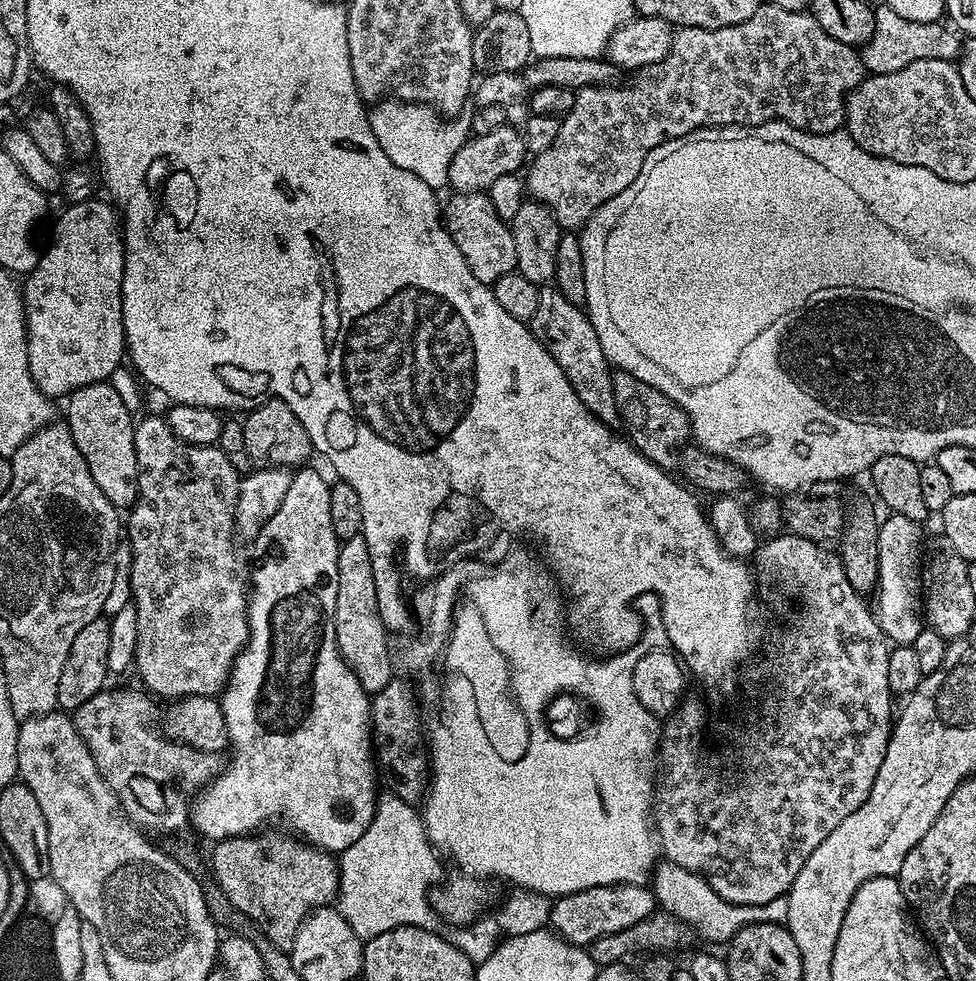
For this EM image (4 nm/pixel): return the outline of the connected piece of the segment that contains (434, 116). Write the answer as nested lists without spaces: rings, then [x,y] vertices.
[[[395,98],[379,101],[371,109],[368,121],[374,130],[374,138],[378,138],[378,146],[386,150],[386,158],[390,158],[394,166],[402,166],[402,170],[418,174],[426,186],[437,190],[448,184],[450,162],[470,136],[467,123],[445,122],[440,113],[427,104],[401,102]]]

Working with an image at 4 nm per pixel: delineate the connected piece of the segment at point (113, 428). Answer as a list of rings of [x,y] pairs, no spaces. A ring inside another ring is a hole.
[[[115,383],[91,384],[74,390],[66,397],[68,417],[66,423],[82,458],[86,458],[86,466],[90,466],[90,478],[98,482],[98,490],[110,498],[117,510],[131,509],[138,494],[138,458],[134,454],[134,419],[124,396],[115,388]]]

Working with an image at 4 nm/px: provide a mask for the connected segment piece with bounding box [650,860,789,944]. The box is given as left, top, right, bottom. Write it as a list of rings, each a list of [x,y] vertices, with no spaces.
[[[659,861],[653,867],[650,877],[650,886],[656,897],[657,905],[665,912],[674,917],[682,918],[697,930],[697,933],[710,942],[729,943],[738,930],[750,924],[784,924],[787,923],[786,913],[789,910],[788,899],[785,896],[774,898],[758,907],[742,906],[726,902],[718,894],[714,893],[713,887],[706,882],[704,876],[694,871],[686,870],[676,863]]]

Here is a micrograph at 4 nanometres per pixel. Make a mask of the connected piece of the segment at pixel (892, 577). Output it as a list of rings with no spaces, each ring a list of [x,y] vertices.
[[[895,514],[880,524],[878,538],[878,587],[874,592],[876,623],[896,646],[910,646],[926,626],[922,619],[922,556],[924,532],[917,521]]]

